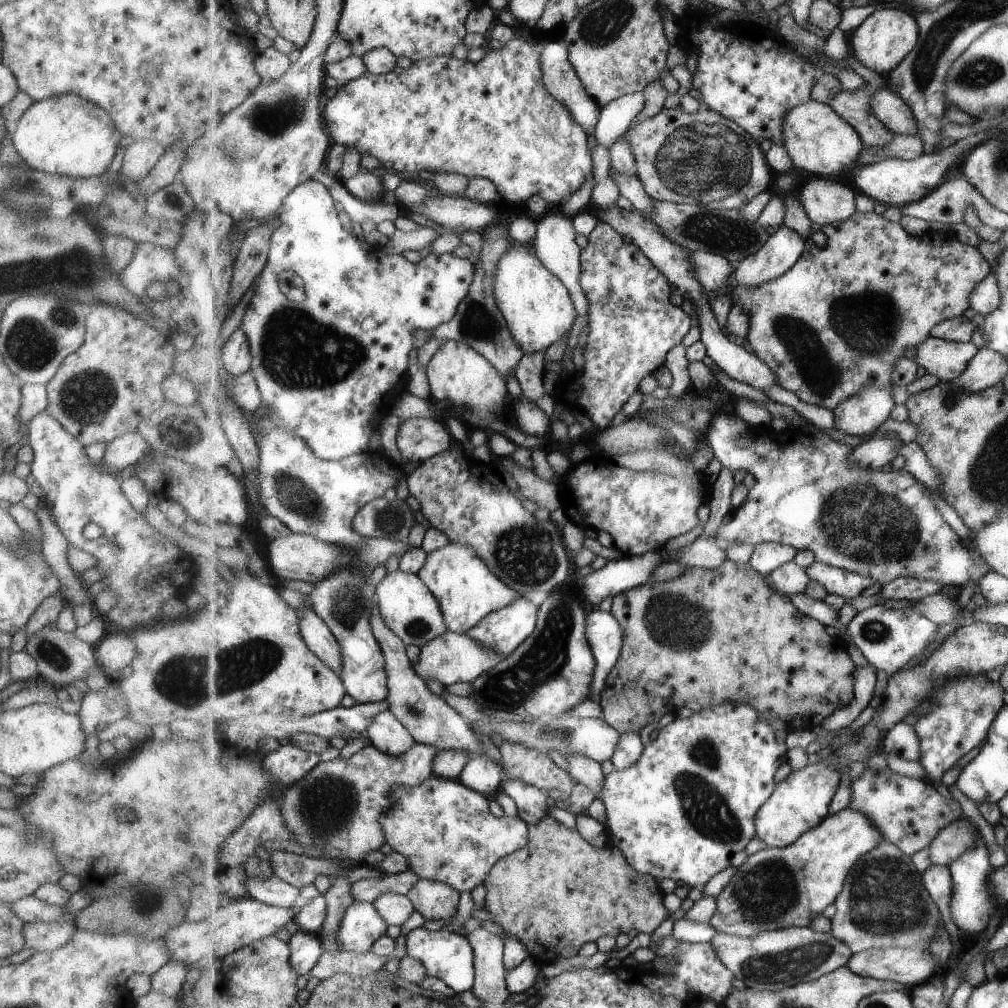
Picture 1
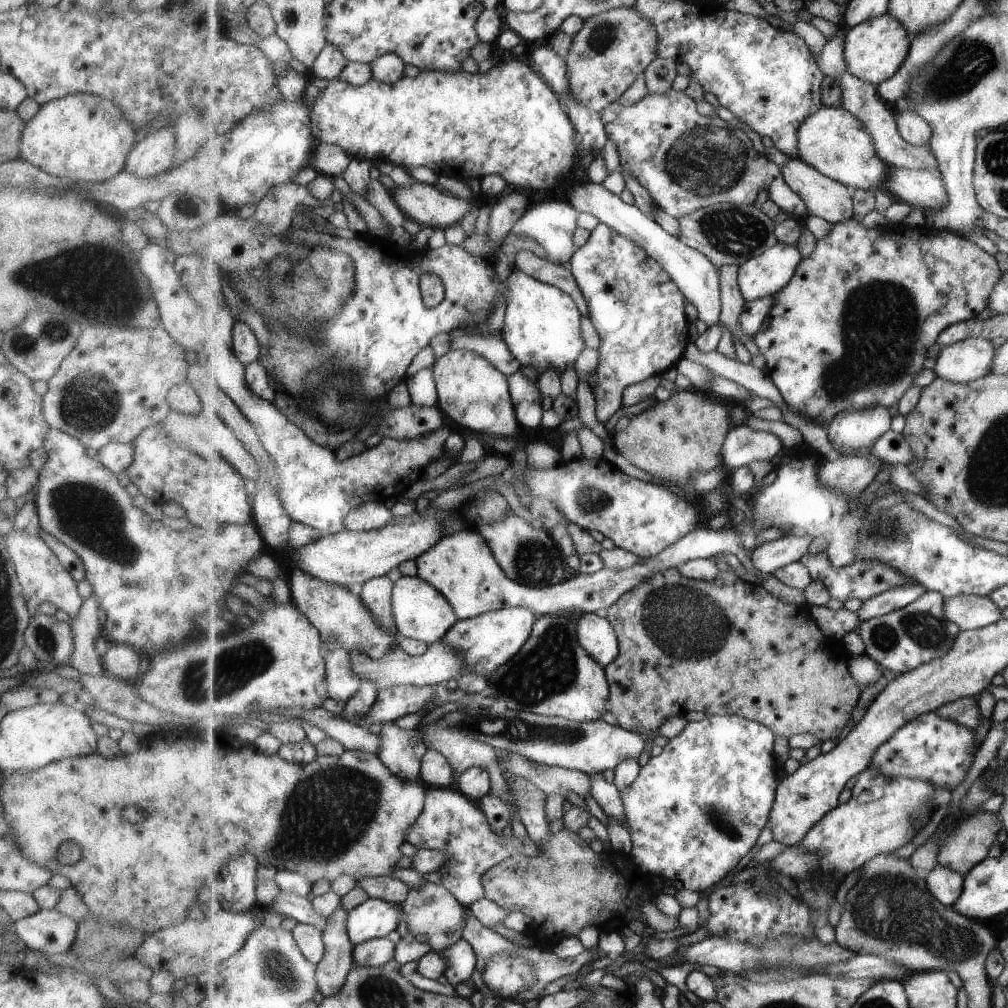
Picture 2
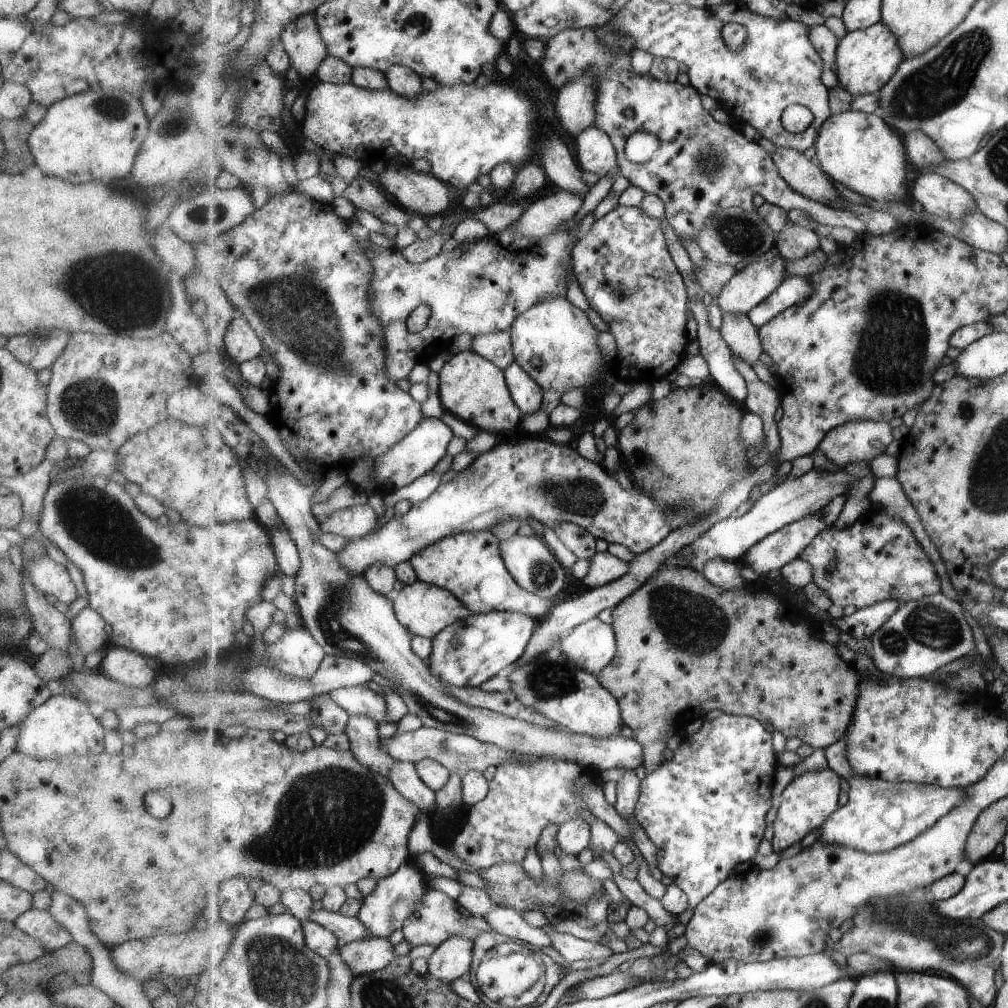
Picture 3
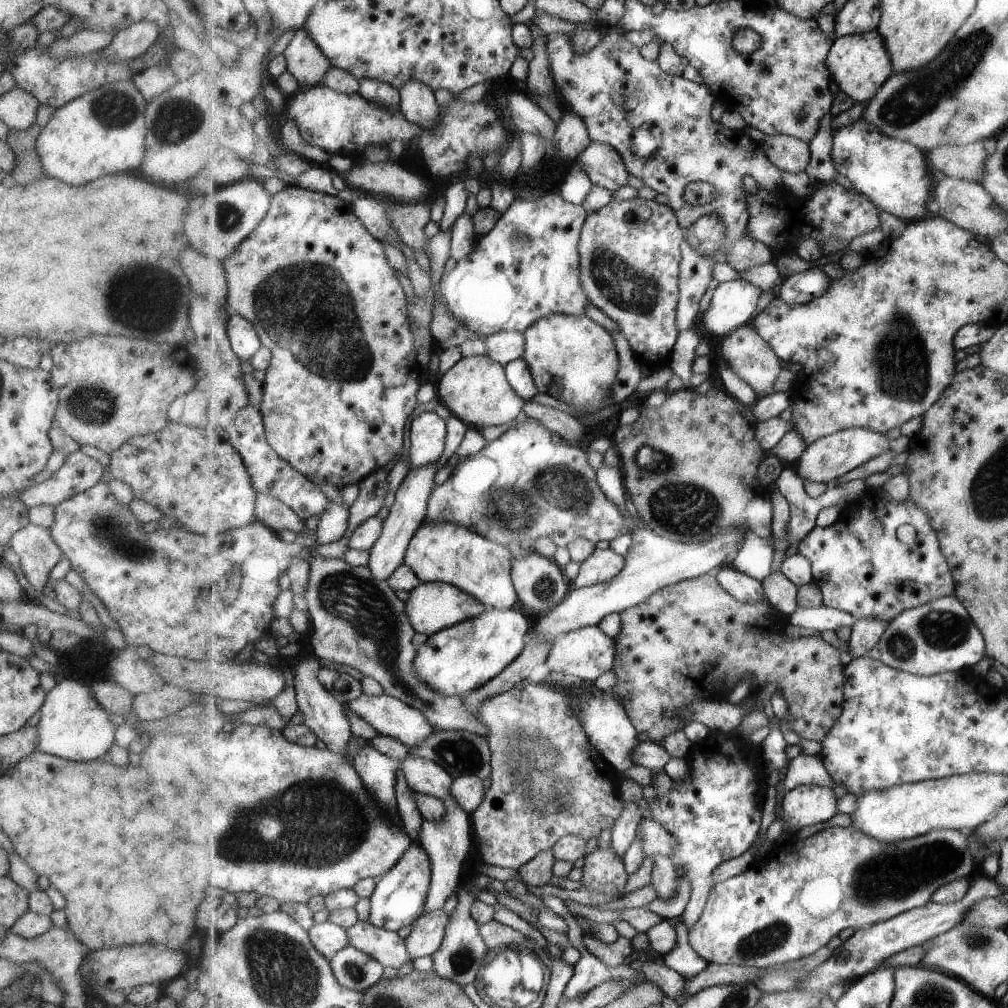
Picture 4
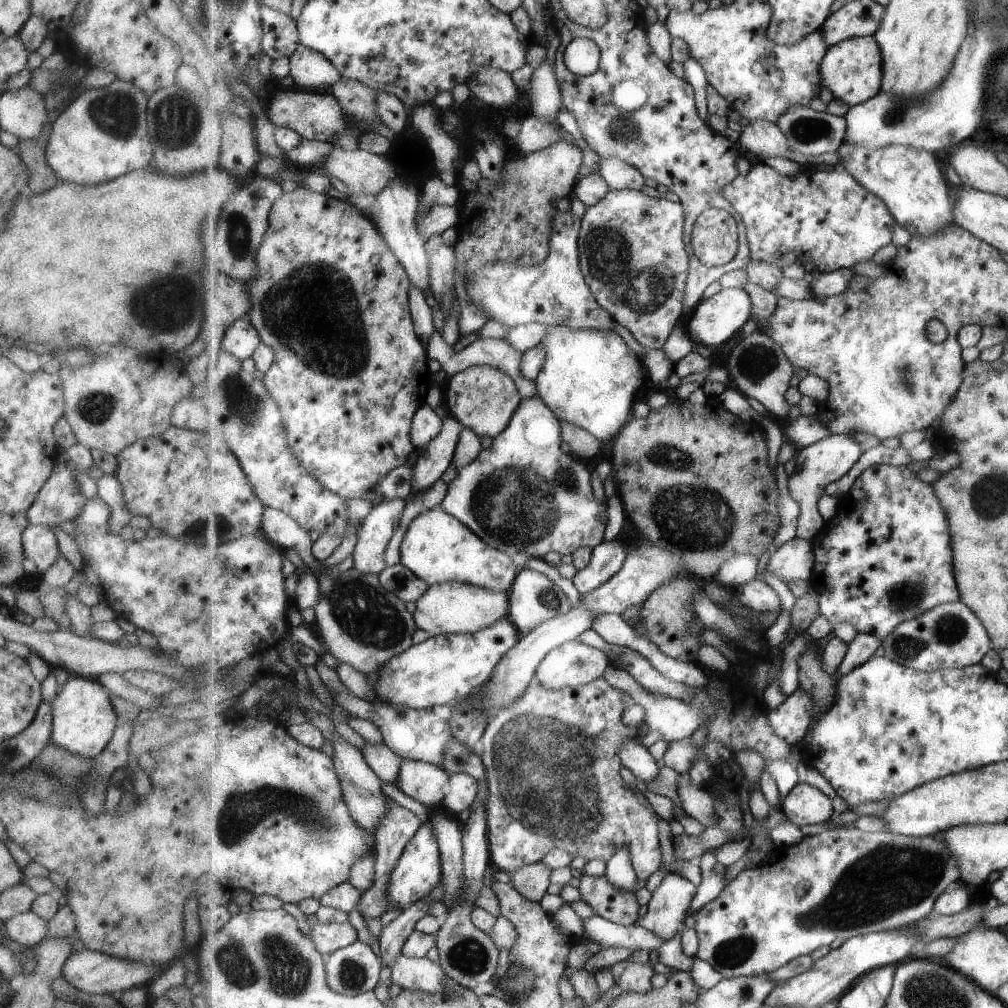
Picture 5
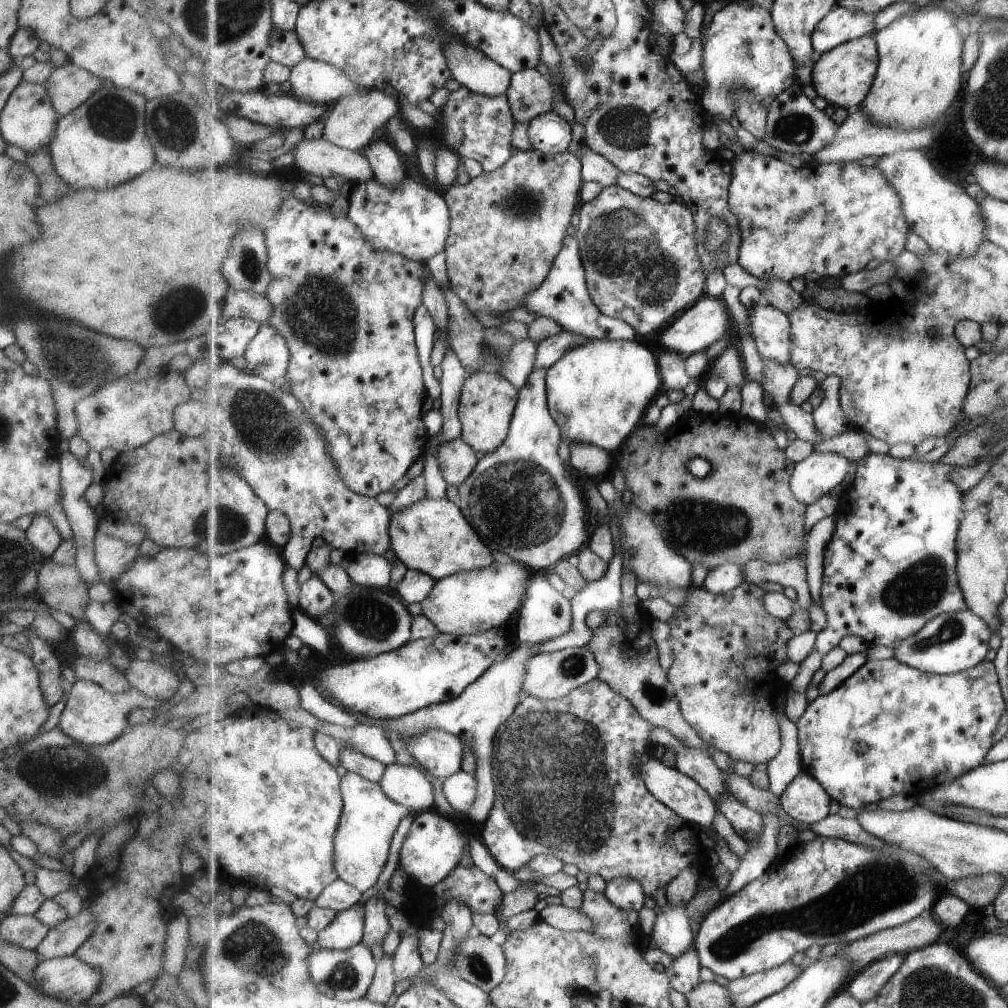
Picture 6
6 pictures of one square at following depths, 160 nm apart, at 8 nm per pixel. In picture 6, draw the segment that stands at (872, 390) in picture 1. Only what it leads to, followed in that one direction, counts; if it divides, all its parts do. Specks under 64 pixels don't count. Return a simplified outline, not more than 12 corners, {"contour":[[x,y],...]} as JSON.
{"contour":[[811,452],[790,486],[809,506],[846,480],[853,461]]}

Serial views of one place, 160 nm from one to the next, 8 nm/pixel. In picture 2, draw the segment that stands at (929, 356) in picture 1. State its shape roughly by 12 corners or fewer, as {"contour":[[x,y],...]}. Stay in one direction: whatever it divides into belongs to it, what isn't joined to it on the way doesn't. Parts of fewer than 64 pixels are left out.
{"contour":[[969,337],[941,349],[935,372],[955,383],[990,374],[998,348]]}

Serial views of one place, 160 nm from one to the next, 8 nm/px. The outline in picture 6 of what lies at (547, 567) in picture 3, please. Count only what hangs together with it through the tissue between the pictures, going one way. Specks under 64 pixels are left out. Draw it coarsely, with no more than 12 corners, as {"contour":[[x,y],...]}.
{"contour":[[531,572],[517,641],[538,644],[567,634],[572,600]]}

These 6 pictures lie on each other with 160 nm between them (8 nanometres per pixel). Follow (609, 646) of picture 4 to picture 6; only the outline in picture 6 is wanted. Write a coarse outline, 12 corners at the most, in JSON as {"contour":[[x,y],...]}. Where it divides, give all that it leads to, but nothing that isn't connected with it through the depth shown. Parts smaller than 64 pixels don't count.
{"contour":[[588,646],[527,662],[525,694],[559,699],[597,679]]}

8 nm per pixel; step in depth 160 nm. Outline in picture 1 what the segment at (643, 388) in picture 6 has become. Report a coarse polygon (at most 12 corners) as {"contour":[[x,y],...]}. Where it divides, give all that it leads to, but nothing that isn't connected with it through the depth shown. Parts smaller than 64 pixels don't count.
{"contour":[[533,248],[496,261],[494,293],[512,337],[545,354],[571,330],[567,285]]}

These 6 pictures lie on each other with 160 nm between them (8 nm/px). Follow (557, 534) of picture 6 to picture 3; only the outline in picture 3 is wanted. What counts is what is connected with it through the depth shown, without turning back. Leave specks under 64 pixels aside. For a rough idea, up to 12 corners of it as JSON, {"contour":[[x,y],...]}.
{"contour":[[544,435],[495,448],[349,542],[365,576],[511,518],[636,555],[675,530],[641,486]]}

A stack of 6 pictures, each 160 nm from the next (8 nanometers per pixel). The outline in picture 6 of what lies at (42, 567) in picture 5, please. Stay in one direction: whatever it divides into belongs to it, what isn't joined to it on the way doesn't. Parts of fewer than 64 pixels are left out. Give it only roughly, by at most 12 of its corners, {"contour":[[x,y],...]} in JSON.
{"contour":[[43,514],[33,515],[24,534],[49,559],[62,542]]}

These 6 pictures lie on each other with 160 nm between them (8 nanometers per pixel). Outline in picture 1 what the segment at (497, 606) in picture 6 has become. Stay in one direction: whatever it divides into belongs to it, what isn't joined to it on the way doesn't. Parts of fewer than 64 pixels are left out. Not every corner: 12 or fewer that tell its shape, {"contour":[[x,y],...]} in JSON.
{"contour":[[399,568],[376,585],[386,625],[422,647],[448,631],[438,598]]}

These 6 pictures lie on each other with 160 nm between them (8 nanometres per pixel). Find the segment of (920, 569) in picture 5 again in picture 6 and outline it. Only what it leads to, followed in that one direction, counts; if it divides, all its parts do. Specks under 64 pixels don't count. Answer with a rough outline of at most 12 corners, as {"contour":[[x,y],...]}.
{"contour":[[868,453],[824,551],[828,625],[789,683],[799,723],[848,635],[897,648],[968,610],[964,491]]}

